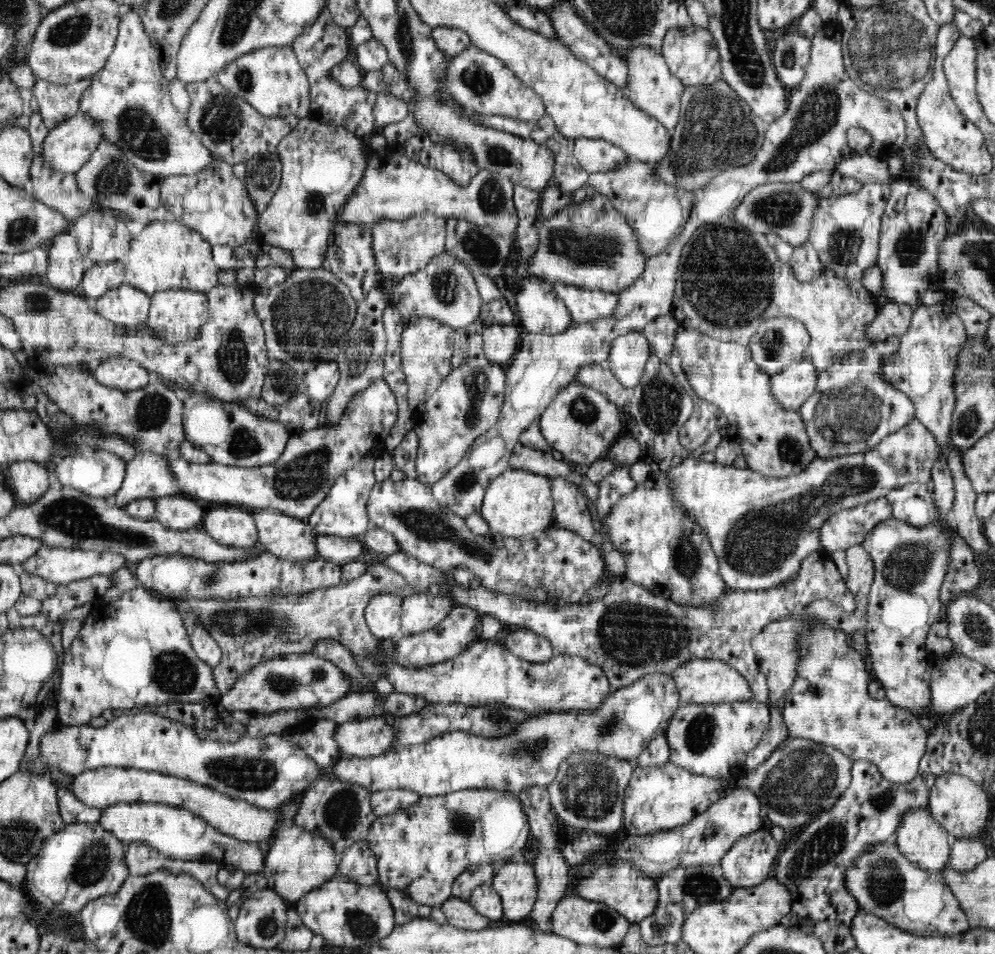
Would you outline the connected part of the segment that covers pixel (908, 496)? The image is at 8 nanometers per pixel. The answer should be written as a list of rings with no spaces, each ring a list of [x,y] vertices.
[[[908,483],[892,489],[886,496],[891,504],[892,518],[916,526],[938,520],[938,508],[926,483]]]

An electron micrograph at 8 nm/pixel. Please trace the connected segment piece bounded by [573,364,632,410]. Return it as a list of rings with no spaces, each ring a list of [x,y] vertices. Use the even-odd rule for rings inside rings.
[[[594,364],[582,368],[573,382],[599,390],[622,410],[628,408],[631,402],[632,391],[625,388],[606,365]]]

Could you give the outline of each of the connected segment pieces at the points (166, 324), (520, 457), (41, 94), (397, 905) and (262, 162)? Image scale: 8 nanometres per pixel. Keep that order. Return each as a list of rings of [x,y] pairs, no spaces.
[[[164,289],[156,291],[151,296],[148,320],[146,326],[152,329],[154,335],[164,337],[168,343],[181,343],[195,338],[203,324],[208,322],[209,302],[207,293],[192,289]]]
[[[519,443],[509,458],[509,466],[512,469],[524,469],[550,478],[556,475],[566,476],[586,494],[589,502],[596,502],[597,485],[592,483],[586,475],[580,473],[579,468],[573,467],[565,460],[556,460],[549,453]]]
[[[35,76],[32,94],[39,102],[39,112],[47,130],[54,130],[58,124],[64,123],[64,120],[79,113],[79,97],[88,87],[90,87],[90,81],[49,84]]]
[[[394,888],[386,889],[388,899],[395,909],[395,924],[404,925],[413,919],[434,919],[435,923],[445,924],[448,919],[441,912],[440,906],[432,907],[412,900],[410,895]]]
[[[276,154],[254,155],[247,163],[245,188],[258,212],[265,210],[280,186],[282,166]]]

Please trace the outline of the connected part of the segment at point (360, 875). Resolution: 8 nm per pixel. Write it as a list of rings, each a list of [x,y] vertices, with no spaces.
[[[358,841],[344,849],[338,860],[337,871],[353,883],[360,885],[379,883],[377,859],[366,841]]]

